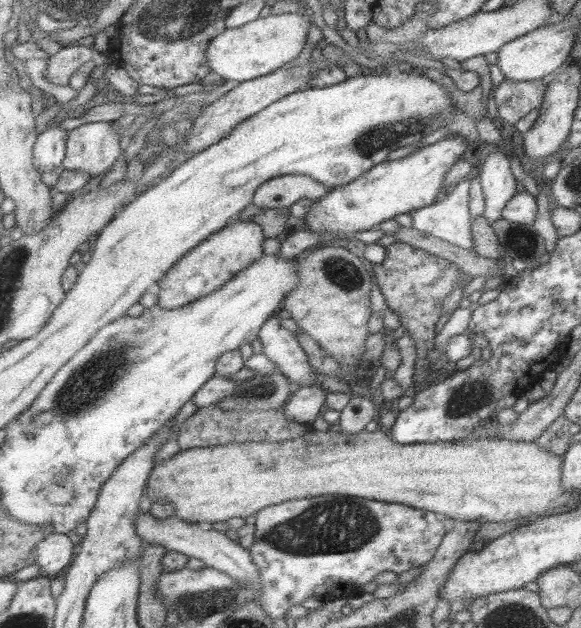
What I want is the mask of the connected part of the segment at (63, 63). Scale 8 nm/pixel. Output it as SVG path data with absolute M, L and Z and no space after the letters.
M76 43L63 46L48 61L46 80L56 85L69 85L71 76L85 64L97 60L97 53L89 46Z

